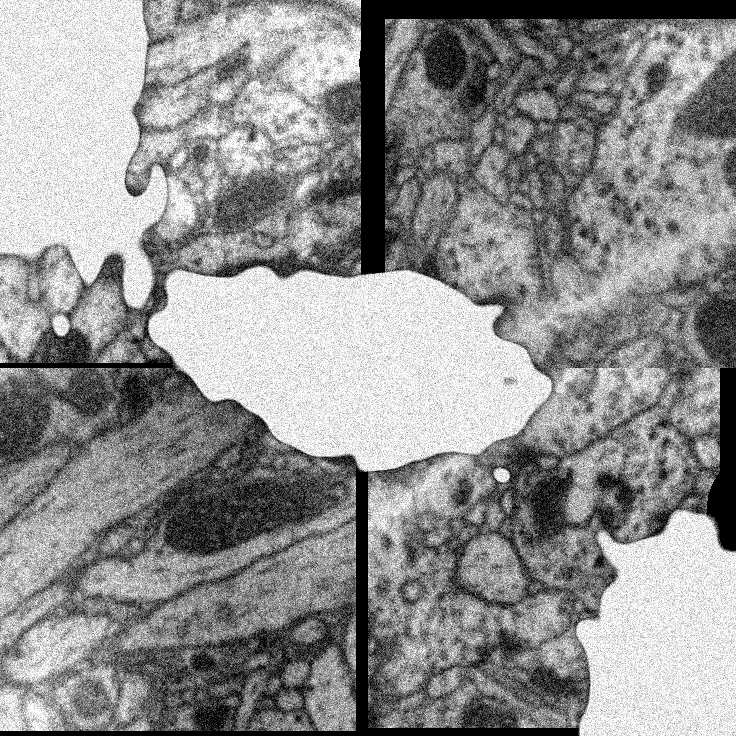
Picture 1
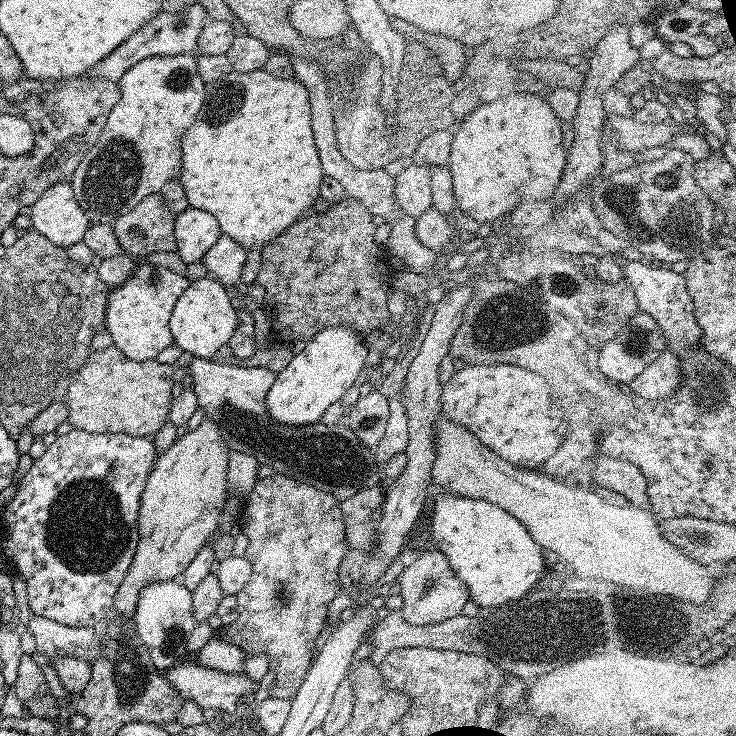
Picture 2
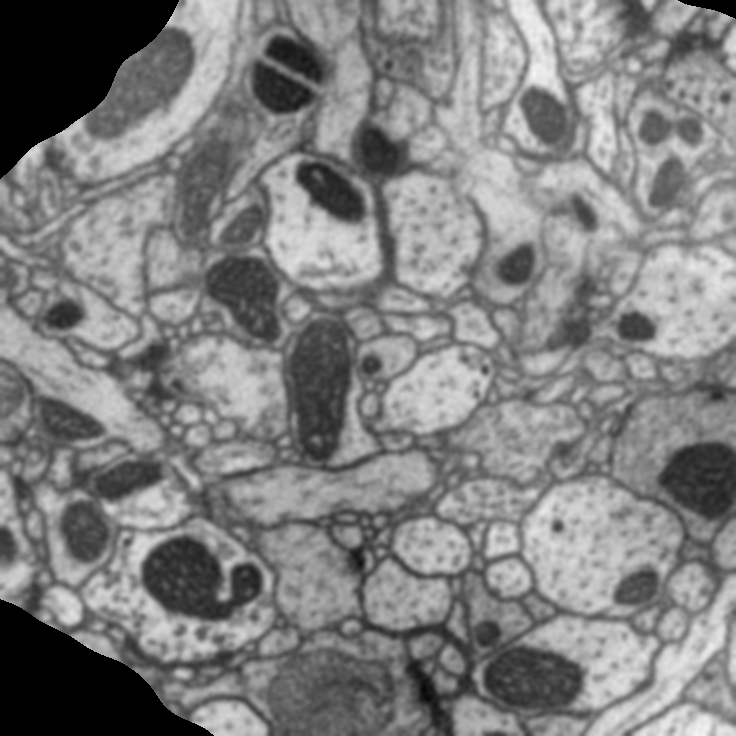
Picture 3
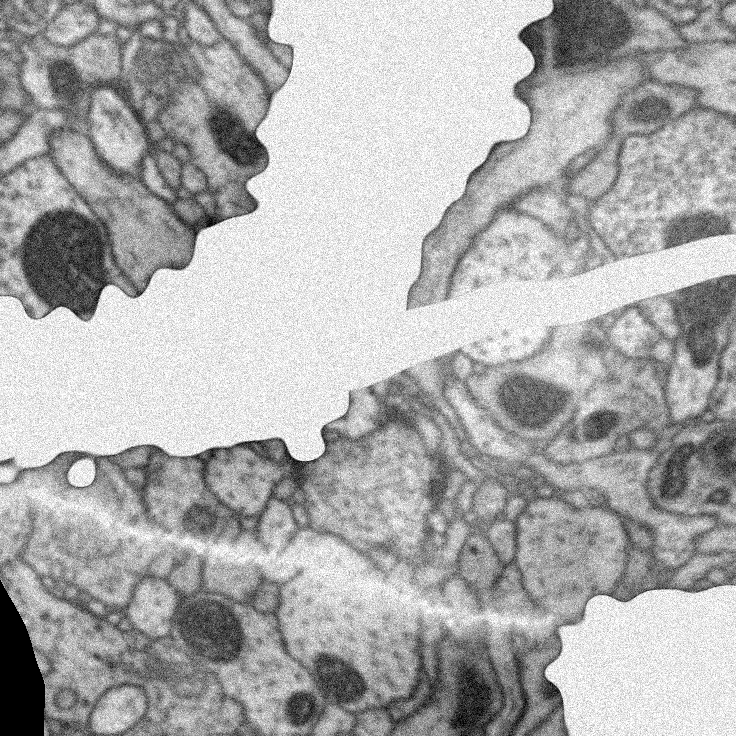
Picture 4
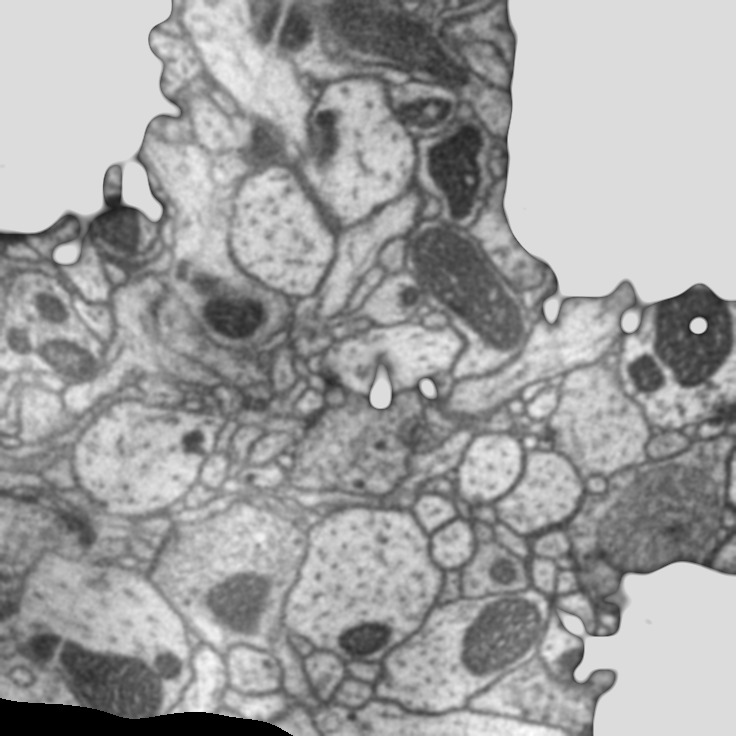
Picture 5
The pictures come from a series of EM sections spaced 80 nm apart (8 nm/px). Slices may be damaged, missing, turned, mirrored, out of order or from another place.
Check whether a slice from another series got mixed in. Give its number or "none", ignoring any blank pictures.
1

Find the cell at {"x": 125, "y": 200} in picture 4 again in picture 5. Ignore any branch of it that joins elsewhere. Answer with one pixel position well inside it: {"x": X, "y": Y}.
{"x": 582, "y": 327}

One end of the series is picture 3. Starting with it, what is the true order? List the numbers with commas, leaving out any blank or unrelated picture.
3, 5, 2, 4

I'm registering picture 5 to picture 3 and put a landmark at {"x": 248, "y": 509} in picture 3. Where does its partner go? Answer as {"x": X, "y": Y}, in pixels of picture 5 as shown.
{"x": 600, "y": 324}

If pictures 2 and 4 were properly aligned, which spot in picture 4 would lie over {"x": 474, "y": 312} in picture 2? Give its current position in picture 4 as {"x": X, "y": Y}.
{"x": 504, "y": 420}

